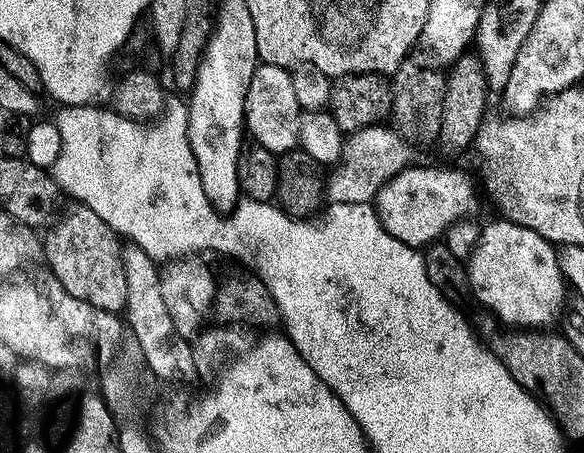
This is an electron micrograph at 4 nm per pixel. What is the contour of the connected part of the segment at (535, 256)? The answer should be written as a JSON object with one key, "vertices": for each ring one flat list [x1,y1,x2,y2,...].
{"vertices":[[496,220,490,226,481,226,481,235,467,259,469,271,469,289,472,297,477,297,485,305,484,309,492,314,498,322,509,328,528,328,539,330,549,328,558,321,565,308,567,283,561,272,561,259,554,243,547,241,539,232,523,228,514,222]]}

